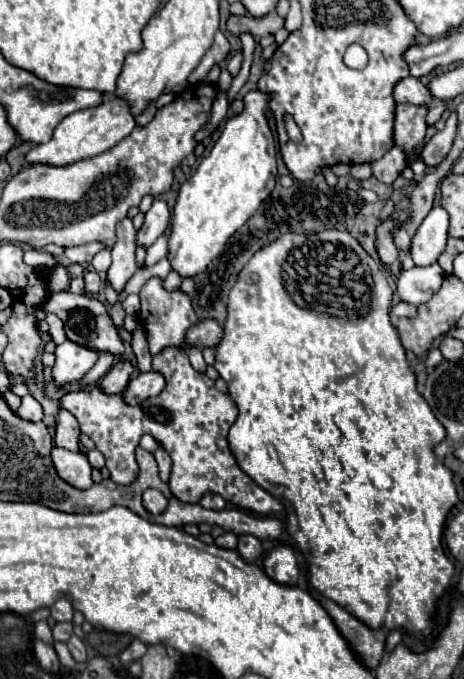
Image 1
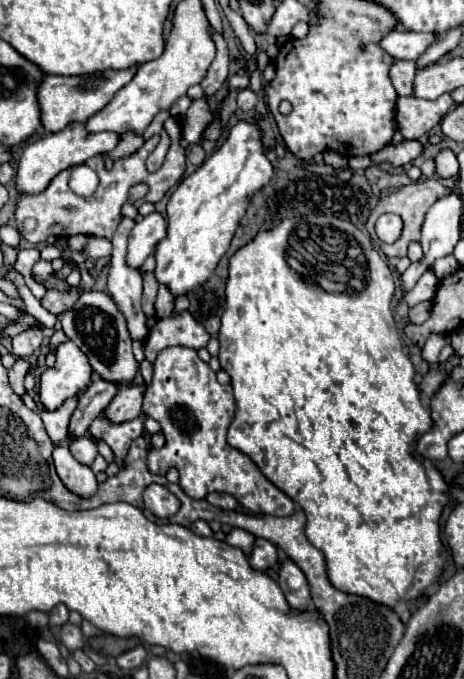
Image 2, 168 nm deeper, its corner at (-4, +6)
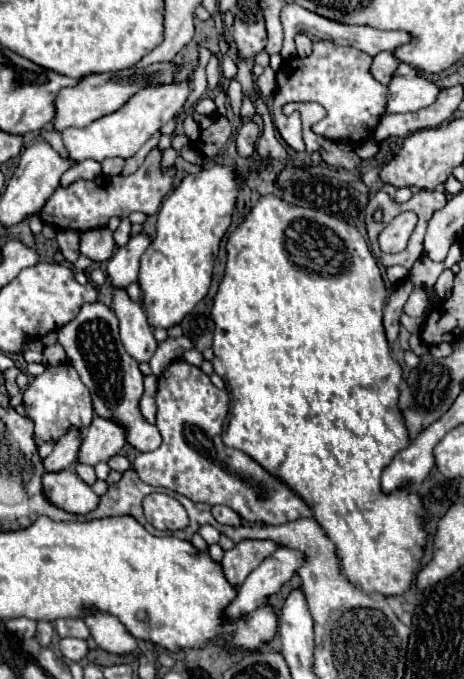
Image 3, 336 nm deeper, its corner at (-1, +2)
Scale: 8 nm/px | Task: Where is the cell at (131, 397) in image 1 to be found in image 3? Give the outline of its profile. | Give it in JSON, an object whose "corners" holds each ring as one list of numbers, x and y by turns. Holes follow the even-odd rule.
{"corners":[[94,417,92,425,84,431,84,437,86,441,82,439,78,459,90,467,118,455,126,445,124,429,120,429,120,425,112,425,112,421,104,421,102,417]]}

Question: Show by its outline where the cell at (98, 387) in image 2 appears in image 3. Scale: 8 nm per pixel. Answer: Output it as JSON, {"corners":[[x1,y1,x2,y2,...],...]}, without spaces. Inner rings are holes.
{"corners":[[72,429,72,433,68,433,68,437,62,437,54,445,54,451,44,459,44,469,52,473,70,469,72,463,76,461,80,443,82,443,82,433,78,429]]}

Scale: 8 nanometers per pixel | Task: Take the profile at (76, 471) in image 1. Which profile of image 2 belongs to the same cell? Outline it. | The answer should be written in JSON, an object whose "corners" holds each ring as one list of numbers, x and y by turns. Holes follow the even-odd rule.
{"corners":[[57,445,53,451,55,469,61,477,61,481,71,489,75,495,91,497,97,491,97,479,89,465,79,463,67,445]]}

